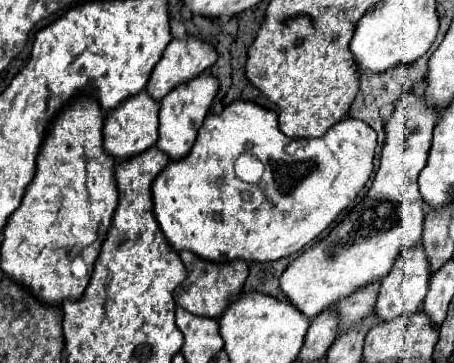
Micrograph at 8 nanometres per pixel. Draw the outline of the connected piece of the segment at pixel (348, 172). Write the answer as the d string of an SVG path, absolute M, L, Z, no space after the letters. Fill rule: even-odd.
M234 101L220 115L208 115L188 157L170 161L152 185L154 215L168 243L178 253L192 251L212 263L230 263L236 259L246 263L264 263L298 253L304 245L316 239L338 217L338 213L356 199L358 191L368 181L374 167L372 159L376 151L376 131L368 123L348 117L332 125L326 135L308 139L296 155L284 153L284 147L290 141L292 139L278 129L274 111L248 101ZM242 153L252 153L264 163L264 175L256 185L240 181L234 173L234 161Z

